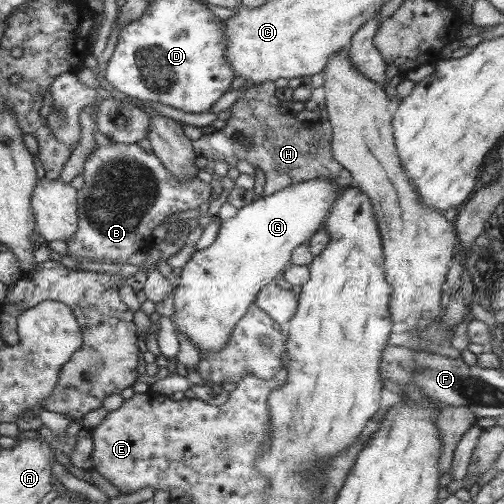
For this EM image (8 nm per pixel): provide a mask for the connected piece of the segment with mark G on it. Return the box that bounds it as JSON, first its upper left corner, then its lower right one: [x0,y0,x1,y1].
[171,177,343,353]

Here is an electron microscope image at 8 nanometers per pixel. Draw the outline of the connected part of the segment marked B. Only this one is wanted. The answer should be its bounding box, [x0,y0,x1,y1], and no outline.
[64,141,213,264]

